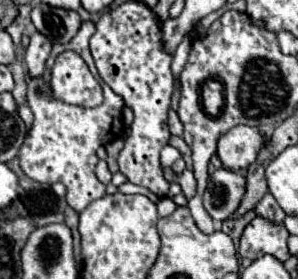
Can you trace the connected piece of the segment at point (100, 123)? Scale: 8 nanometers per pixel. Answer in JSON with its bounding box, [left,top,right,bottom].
[19,21,125,213]

